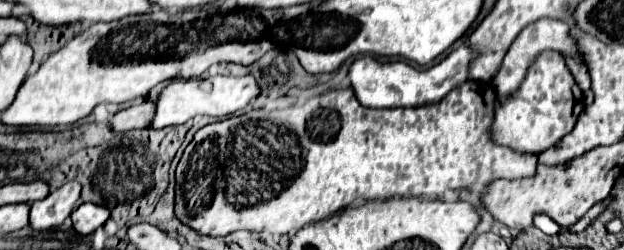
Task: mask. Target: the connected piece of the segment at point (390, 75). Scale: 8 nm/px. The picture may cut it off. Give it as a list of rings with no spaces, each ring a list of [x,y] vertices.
[[[468,45],[454,49],[430,69],[414,69],[404,61],[382,63],[374,57],[360,57],[350,67],[350,81],[358,101],[366,107],[420,107],[424,103],[438,103],[444,95],[460,87],[468,79],[468,67],[476,57],[476,49]]]

